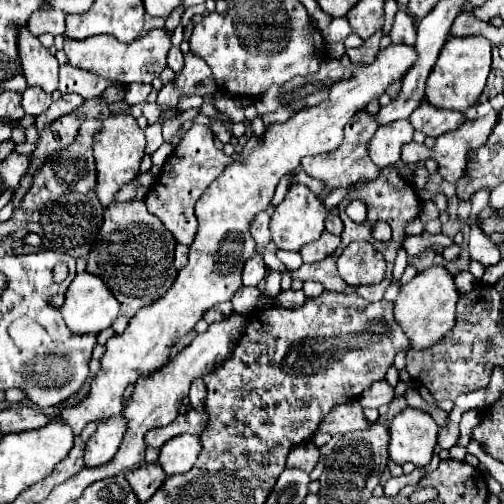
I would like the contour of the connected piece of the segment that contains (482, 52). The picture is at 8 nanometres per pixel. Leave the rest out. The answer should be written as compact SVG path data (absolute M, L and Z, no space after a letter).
M449 37L427 77L427 101L437 109L467 111L477 105L491 71L491 45L481 37Z

